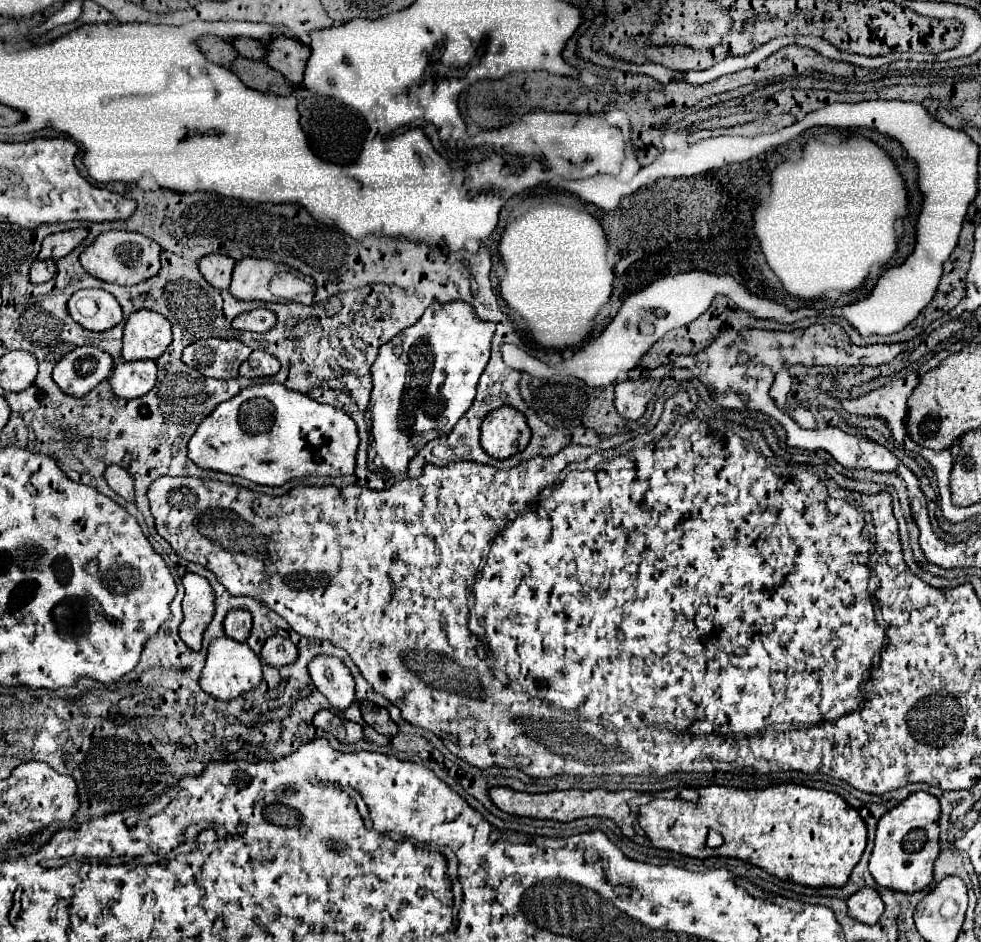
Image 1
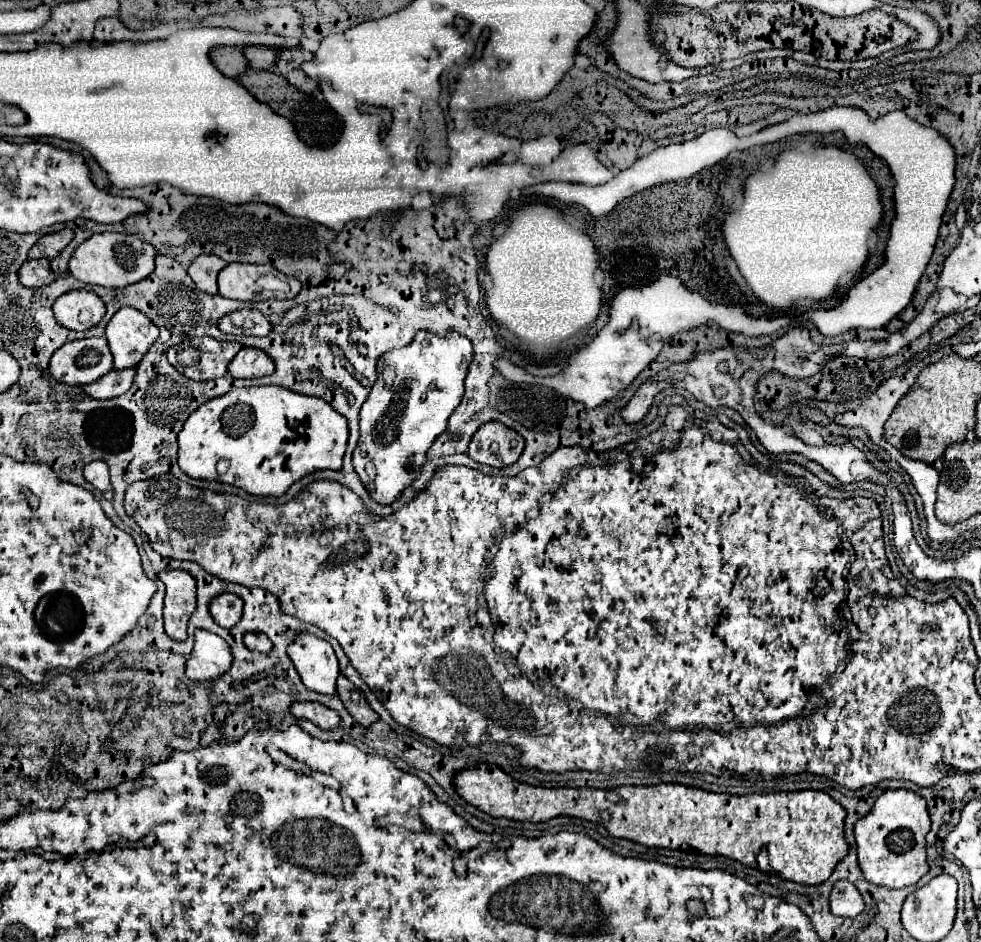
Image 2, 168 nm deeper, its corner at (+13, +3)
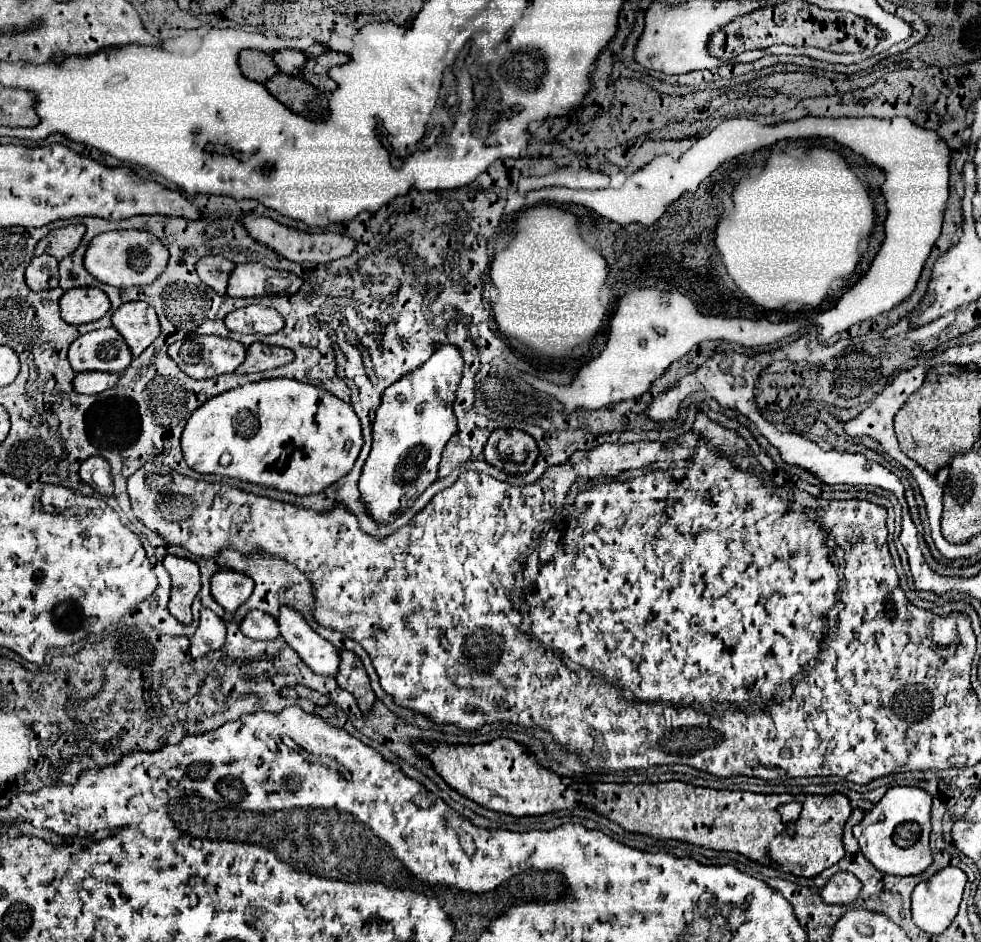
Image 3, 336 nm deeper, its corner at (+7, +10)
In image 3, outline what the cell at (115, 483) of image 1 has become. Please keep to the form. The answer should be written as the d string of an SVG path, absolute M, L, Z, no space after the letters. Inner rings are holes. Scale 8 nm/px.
M94 455L90 459L86 459L80 467L80 479L84 483L92 483L96 485L98 493L102 495L112 495L114 493L114 483L112 483L112 475L110 475L110 465L104 457Z

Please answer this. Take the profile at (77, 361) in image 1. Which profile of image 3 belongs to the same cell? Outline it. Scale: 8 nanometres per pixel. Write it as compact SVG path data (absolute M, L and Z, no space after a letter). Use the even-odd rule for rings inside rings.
M108 327L80 335L68 349L68 361L76 373L122 373L130 365L132 355L122 335L114 327Z

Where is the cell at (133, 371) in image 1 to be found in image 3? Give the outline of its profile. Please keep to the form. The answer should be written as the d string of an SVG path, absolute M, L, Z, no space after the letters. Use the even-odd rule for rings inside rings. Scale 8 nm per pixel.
M78 373L74 377L74 389L84 395L96 395L112 389L118 383L120 373Z

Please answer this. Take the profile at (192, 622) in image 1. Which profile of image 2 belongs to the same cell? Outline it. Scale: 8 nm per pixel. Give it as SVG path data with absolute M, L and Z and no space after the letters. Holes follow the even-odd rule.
M162 570L158 578L166 586L164 628L172 640L186 640L186 624L196 610L196 580L186 570Z

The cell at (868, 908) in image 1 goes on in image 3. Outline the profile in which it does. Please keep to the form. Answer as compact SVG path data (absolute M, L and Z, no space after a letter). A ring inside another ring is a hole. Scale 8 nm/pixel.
M840 871L828 881L828 885L820 891L820 895L830 905L850 905L858 899L860 891L862 891L862 883L858 881L858 877Z

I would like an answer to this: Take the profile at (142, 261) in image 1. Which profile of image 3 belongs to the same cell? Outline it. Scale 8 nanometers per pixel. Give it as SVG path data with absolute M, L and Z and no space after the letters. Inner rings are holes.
M106 231L90 241L84 253L86 271L114 287L134 287L152 283L168 263L168 249L148 231Z

